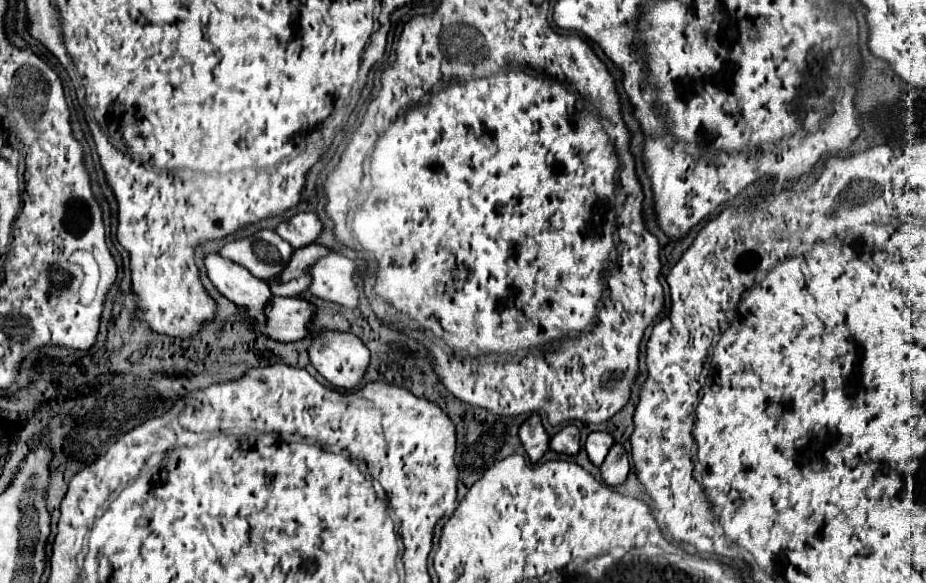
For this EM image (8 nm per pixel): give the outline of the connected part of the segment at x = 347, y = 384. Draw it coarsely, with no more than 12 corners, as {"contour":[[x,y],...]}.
{"contour":[[325,332],[309,346],[317,372],[355,388],[371,354],[357,336]]}

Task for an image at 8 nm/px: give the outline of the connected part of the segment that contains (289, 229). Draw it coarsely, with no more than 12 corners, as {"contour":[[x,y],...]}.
{"contour":[[313,212],[293,216],[275,230],[295,250],[323,232]]}

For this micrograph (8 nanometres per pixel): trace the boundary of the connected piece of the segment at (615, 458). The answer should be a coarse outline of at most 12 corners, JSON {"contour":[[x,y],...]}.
{"contour":[[615,444],[601,476],[607,486],[627,480],[629,458],[621,444]]}

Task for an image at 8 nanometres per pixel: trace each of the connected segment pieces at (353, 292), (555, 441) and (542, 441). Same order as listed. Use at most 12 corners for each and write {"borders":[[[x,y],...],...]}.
{"borders":[[[341,254],[321,258],[307,294],[355,310],[357,264]],[[565,426],[551,438],[559,454],[575,456],[581,448],[579,430]],[[537,414],[529,416],[519,438],[535,464],[549,448]]]}

